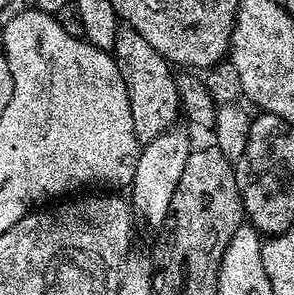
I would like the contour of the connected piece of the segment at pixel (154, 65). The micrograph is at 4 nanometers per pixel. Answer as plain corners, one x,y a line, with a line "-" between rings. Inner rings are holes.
121,24
116,32
114,47
110,52
122,75
122,83
126,83
130,99
130,116
134,118
134,135
141,146
148,145
154,139
158,139
158,135
173,128
177,124
176,116
179,118
182,113
173,66
154,47
150,47
146,39
142,39
138,31
126,24

